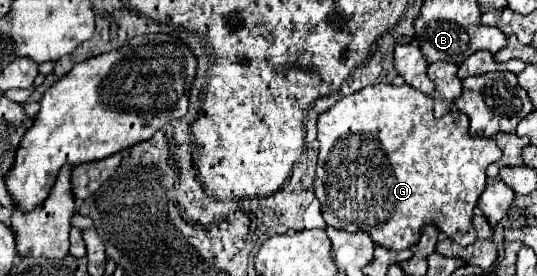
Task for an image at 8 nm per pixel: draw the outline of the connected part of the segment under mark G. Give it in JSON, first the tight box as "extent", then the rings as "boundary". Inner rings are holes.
{"extent":[314,85,502,251],"boundary":[[[368,85],[342,97],[318,117],[318,143],[320,155],[314,193],[322,205],[326,225],[350,233],[364,231],[376,245],[394,251],[416,245],[422,225],[428,223],[434,223],[446,237],[462,247],[474,243],[474,207],[486,189],[486,169],[500,159],[502,149],[492,137],[472,137],[464,113],[448,111],[444,117],[436,119],[434,99],[430,95],[422,95],[410,85]]]}

